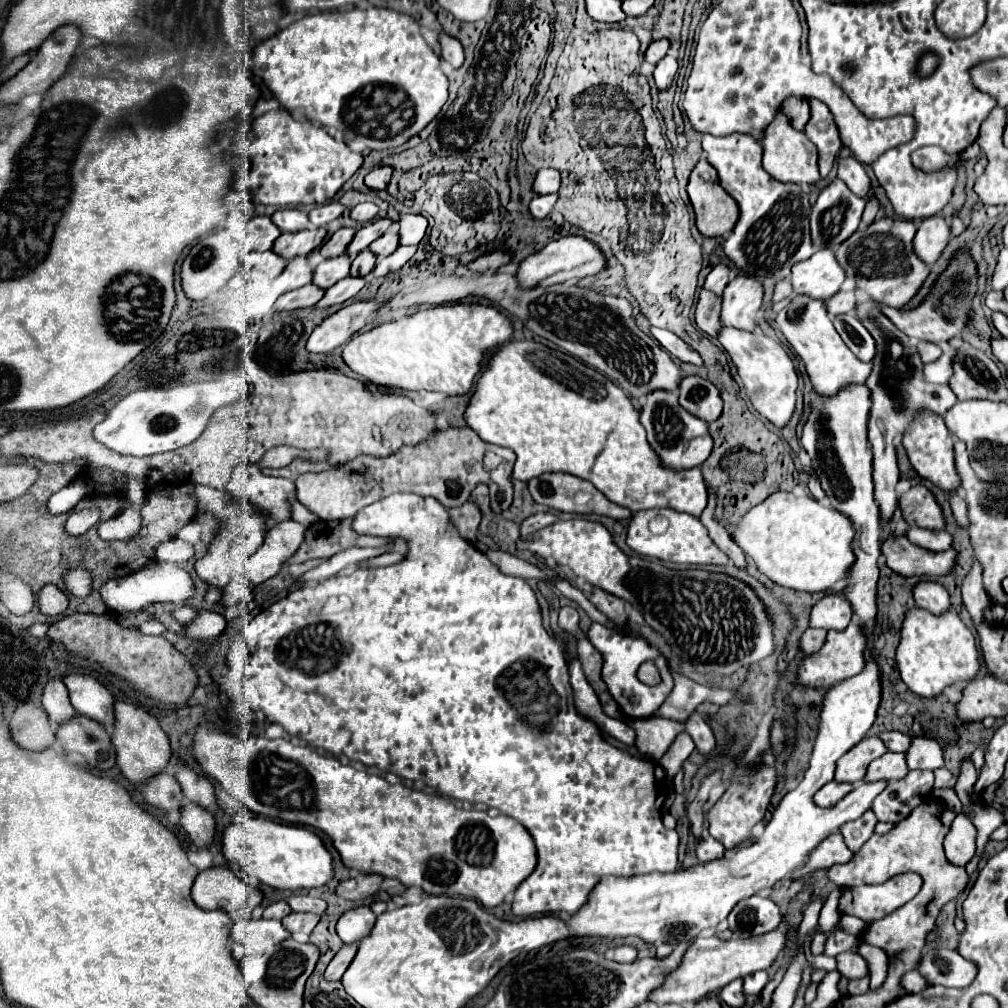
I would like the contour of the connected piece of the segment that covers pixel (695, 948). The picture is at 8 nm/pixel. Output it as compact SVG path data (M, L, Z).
M781 929L747 939L729 939L729 941L721 941L709 935L697 937L691 943L691 947L685 951L681 965L671 975L667 975L663 987L655 989L649 995L649 1001L655 1005L665 1005L665 1003L691 1005L709 991L719 991L737 977L745 977L759 969L767 969L783 953L783 947L785 947L785 933Z

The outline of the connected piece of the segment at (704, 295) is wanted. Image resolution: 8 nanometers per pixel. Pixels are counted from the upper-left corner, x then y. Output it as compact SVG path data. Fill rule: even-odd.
M701 289L697 307L695 307L695 323L697 327L707 333L709 337L717 337L721 323L719 323L719 311L721 311L721 297Z

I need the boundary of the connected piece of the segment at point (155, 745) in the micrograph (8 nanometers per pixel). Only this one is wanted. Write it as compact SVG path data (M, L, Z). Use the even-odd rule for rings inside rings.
M117 701L115 703L115 729L113 729L113 747L117 753L117 765L121 773L137 787L141 787L149 777L155 773L159 775L169 759L171 759L171 747L165 731L159 727L157 719L145 713L143 709L137 709L129 703Z

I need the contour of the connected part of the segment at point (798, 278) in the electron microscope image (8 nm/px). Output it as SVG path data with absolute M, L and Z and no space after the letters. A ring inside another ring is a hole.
M821 249L791 269L793 291L797 295L811 295L819 301L829 301L835 293L839 293L843 281L845 271L831 249Z

